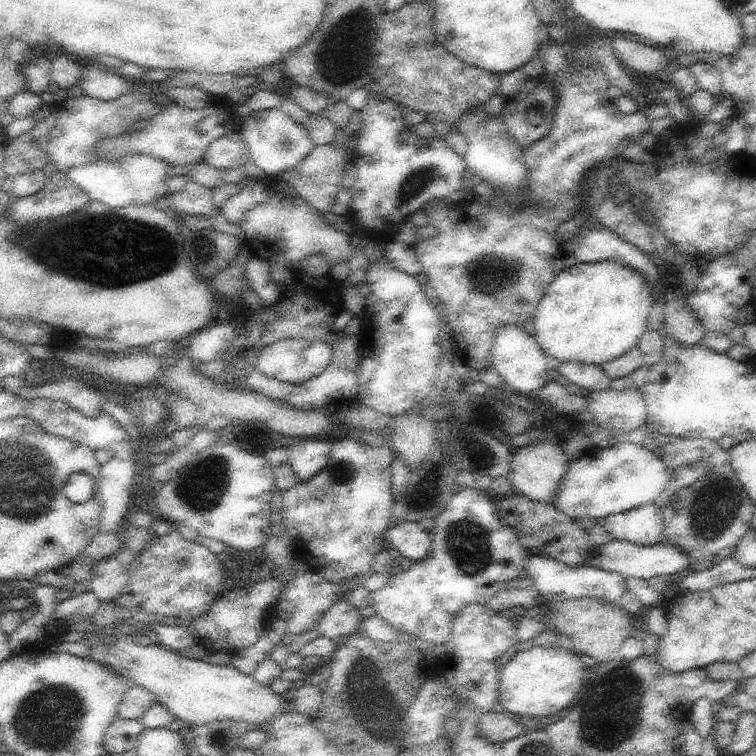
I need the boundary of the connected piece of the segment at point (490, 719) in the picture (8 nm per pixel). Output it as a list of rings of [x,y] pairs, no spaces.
[[[487,712],[477,718],[477,738],[485,738],[491,744],[503,744],[519,736],[523,736],[521,722],[503,716],[503,712]]]

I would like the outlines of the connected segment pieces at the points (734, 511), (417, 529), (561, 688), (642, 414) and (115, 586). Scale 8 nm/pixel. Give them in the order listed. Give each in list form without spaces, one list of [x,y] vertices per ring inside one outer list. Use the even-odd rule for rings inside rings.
[[[675,438],[657,448],[657,454],[669,468],[681,468],[699,462],[707,464],[709,468],[709,474],[703,480],[673,494],[659,494],[653,502],[657,508],[661,508],[665,520],[665,542],[679,546],[689,556],[689,572],[701,572],[713,568],[725,558],[731,558],[739,540],[751,528],[749,524],[755,512],[753,500],[731,466],[731,454],[721,450],[715,440],[705,438]]]
[[[397,522],[393,524],[385,534],[385,546],[391,550],[397,550],[403,554],[403,558],[409,558],[415,562],[423,562],[433,546],[433,540],[429,532],[425,532],[419,522]]]
[[[529,648],[525,652],[517,652],[501,670],[499,678],[499,704],[505,712],[513,712],[519,716],[553,716],[559,710],[565,710],[567,704],[577,696],[577,692],[585,684],[585,666],[571,648]]]
[[[629,388],[623,392],[601,390],[587,396],[587,412],[593,414],[595,422],[607,432],[629,434],[645,426],[647,406],[641,396],[641,390]]]
[[[111,556],[95,566],[95,572],[85,588],[93,592],[103,604],[103,602],[115,602],[123,594],[127,584],[129,584],[129,574],[115,560],[115,556]]]

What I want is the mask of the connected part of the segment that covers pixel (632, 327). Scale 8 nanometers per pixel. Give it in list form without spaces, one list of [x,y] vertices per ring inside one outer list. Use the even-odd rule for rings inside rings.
[[[581,262],[561,270],[549,284],[533,318],[539,348],[559,362],[583,362],[601,366],[635,348],[649,330],[651,286],[641,272],[615,262]]]

